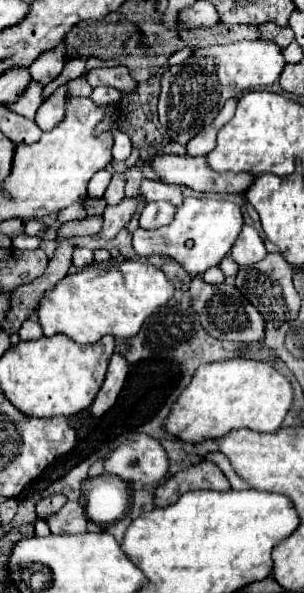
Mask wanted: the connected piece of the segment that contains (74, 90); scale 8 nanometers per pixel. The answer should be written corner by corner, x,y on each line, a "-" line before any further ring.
86,72
80,78
68,80
64,86
68,90
68,98
74,98
74,96
90,96
92,94
92,86
86,80

